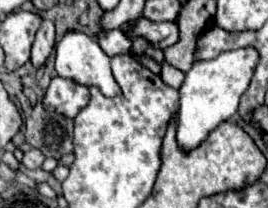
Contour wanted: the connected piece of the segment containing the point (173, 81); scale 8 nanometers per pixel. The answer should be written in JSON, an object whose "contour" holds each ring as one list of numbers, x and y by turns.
{"contour":[[164,64,162,66,162,80,166,80,166,84,170,84,172,88,180,88,182,84,184,84,184,72,182,70,178,70,178,68,174,68,174,66,170,66,170,64]]}

